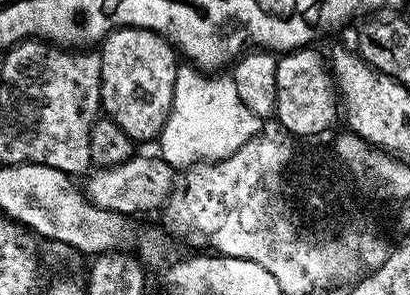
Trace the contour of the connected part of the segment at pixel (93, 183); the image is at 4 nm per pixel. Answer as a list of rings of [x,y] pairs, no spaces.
[[[138,153],[133,159],[124,161],[124,165],[95,170],[85,180],[87,183],[86,187],[84,186],[84,194],[100,209],[108,209],[127,217],[134,217],[137,211],[154,211],[157,207],[159,210],[165,204],[176,182],[176,171],[175,175],[174,171],[175,168],[164,162],[161,157],[154,156],[153,159],[150,155]]]

